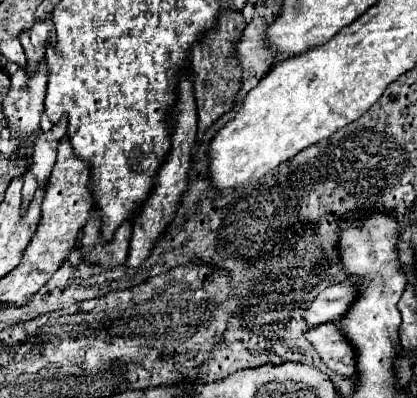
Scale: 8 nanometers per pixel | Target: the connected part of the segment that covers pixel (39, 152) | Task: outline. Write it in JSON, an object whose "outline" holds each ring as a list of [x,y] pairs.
{"outline":[[[62,116],[60,122],[56,122],[48,132],[40,132],[38,138],[34,140],[34,152],[30,156],[32,164],[24,174],[24,188],[22,188],[24,208],[32,200],[34,190],[40,184],[46,184],[46,180],[50,178],[52,166],[56,162],[56,146],[58,146],[58,140],[66,134],[66,128],[68,128],[68,122],[66,122],[66,116]]]}

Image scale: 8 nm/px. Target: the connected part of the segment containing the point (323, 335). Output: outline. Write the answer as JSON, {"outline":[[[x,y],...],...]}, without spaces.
{"outline":[[[320,324],[304,332],[306,340],[316,348],[322,362],[342,374],[352,378],[352,372],[356,372],[356,364],[352,364],[352,350],[348,348],[348,340],[344,340],[344,334],[334,324]]]}

